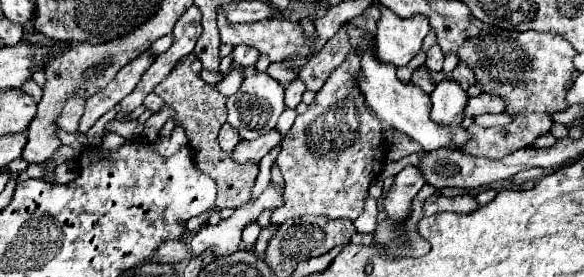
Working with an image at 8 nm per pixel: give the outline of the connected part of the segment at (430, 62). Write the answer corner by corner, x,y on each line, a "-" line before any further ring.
435,44
429,52
427,52
427,60
425,60
425,66
429,68
429,70
435,70
435,72
439,72
441,70
441,66
443,66
443,58
445,58
445,54
443,54
443,50

